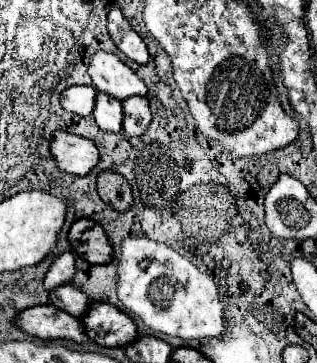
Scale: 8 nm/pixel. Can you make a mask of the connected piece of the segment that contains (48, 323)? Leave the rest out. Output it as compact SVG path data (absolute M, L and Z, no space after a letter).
M54 304L28 308L26 312L22 312L22 316L18 316L18 328L42 340L54 340L54 338L66 338L74 342L88 340L82 320L70 316L64 310L58 310Z

